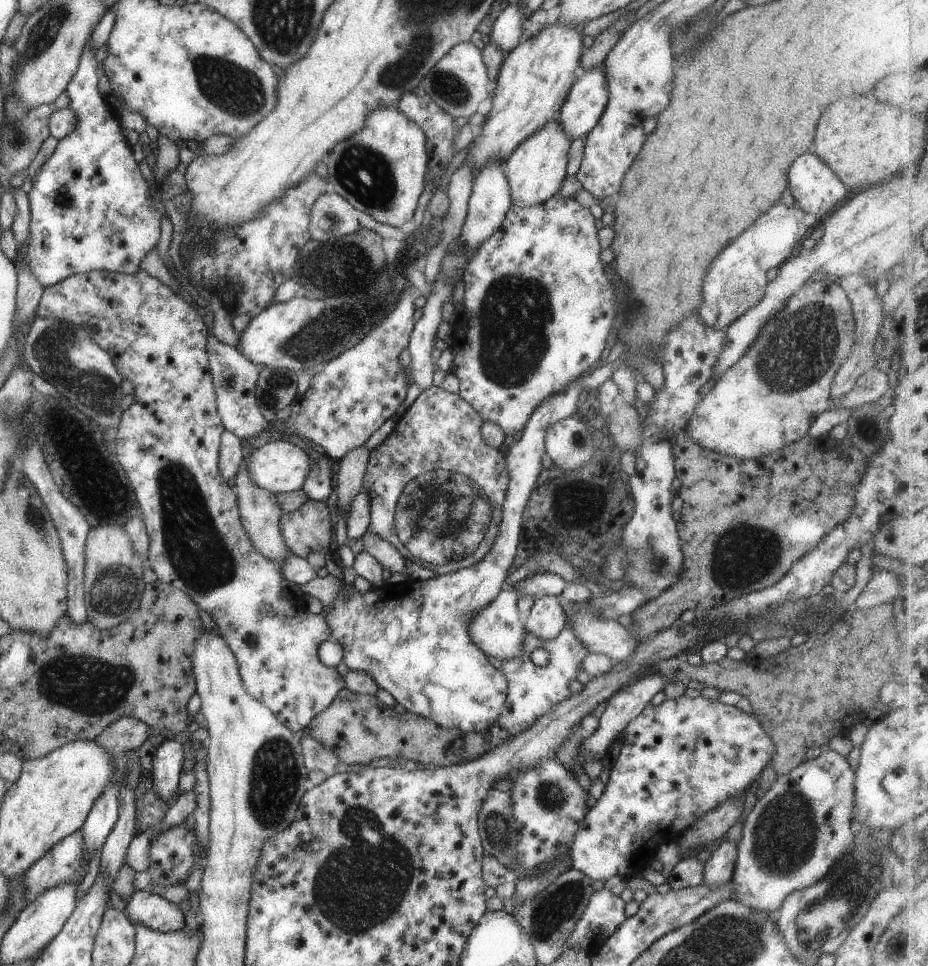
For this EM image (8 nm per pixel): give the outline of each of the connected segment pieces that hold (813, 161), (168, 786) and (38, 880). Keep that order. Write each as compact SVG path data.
M803 154L791 164L787 186L800 210L819 220L830 214L849 192L837 175L813 154Z
M165 739L152 752L151 774L154 793L165 802L174 795L177 779L181 771L183 756L182 744Z
M81 829L64 836L22 874L22 897L25 905L47 889L75 881L79 874L85 875L83 869L79 870L84 858L82 836Z

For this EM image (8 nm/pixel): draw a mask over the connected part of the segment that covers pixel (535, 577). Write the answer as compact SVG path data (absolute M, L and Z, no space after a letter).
M533 573L517 581L514 584L514 591L517 598L525 595L529 595L532 599L549 595L559 597L566 585L566 581L553 573Z

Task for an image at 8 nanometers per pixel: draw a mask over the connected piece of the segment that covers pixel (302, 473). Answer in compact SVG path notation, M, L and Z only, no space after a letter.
M277 440L266 442L261 447L253 449L253 452L243 460L241 468L248 470L251 480L259 488L276 495L277 493L288 493L301 489L312 464L313 461L307 457L303 449L290 443L290 441Z

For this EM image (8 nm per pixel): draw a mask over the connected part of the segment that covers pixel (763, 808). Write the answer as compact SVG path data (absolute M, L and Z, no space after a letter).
M831 749L821 751L811 760L803 760L776 778L741 821L741 836L736 844L737 854L730 878L729 899L739 901L755 911L776 914L782 900L790 892L819 882L854 843L856 832L852 824L853 805L854 772L847 759Z

